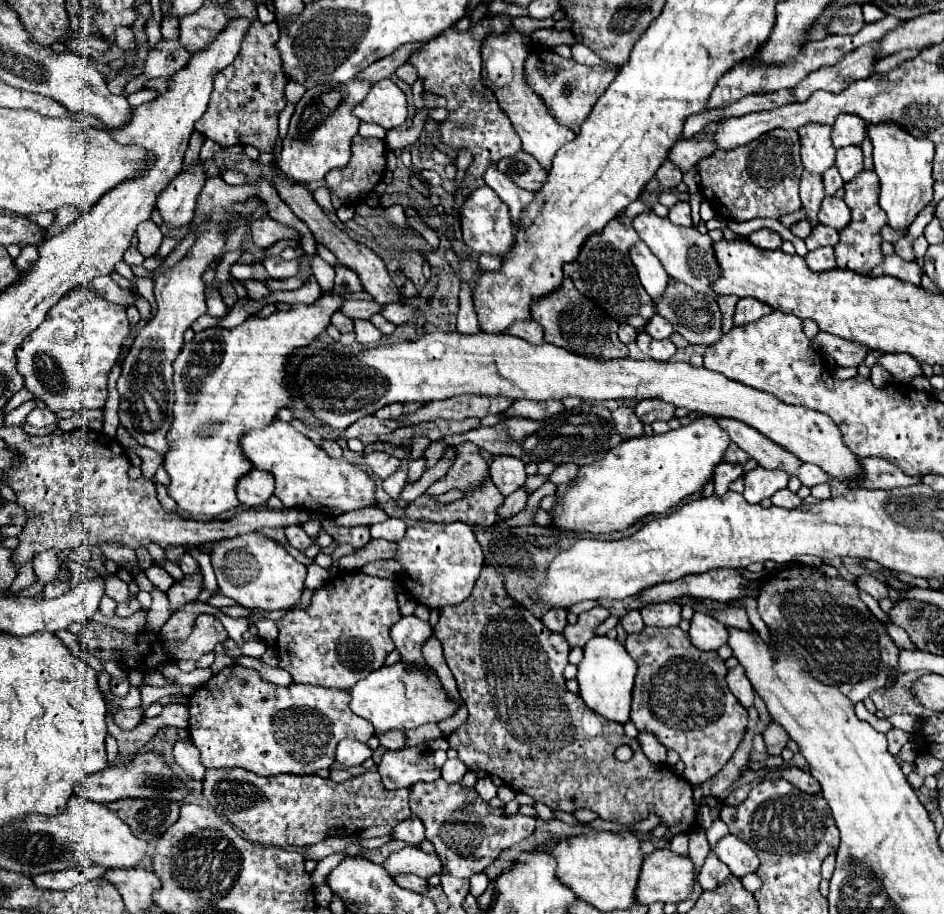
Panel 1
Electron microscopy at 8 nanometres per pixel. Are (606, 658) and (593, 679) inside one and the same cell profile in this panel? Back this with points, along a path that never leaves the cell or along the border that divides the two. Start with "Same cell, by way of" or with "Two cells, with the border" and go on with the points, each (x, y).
Same cell, by way of (604, 670)

